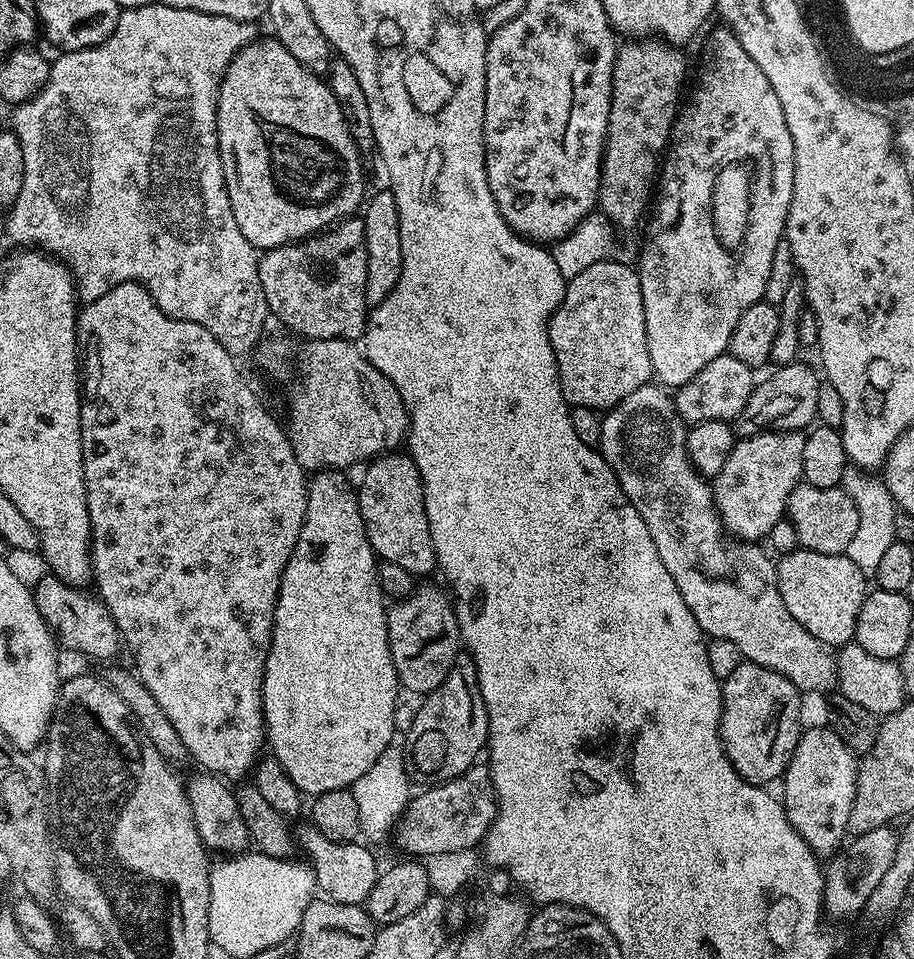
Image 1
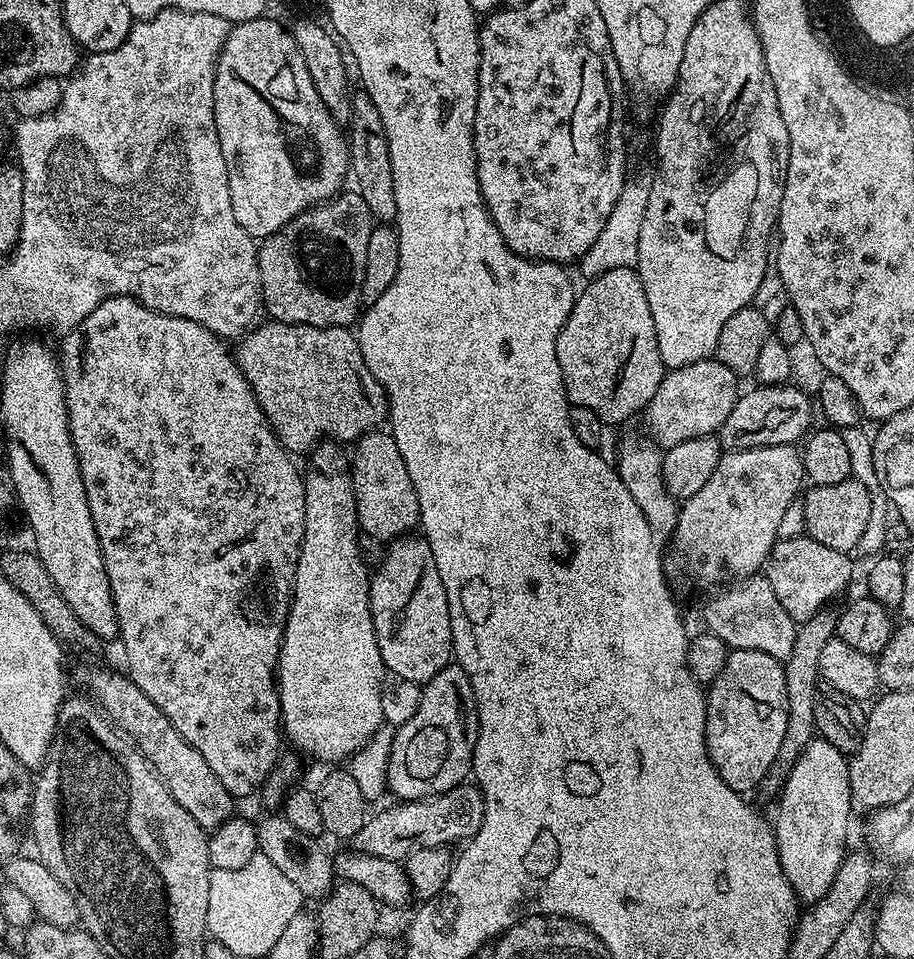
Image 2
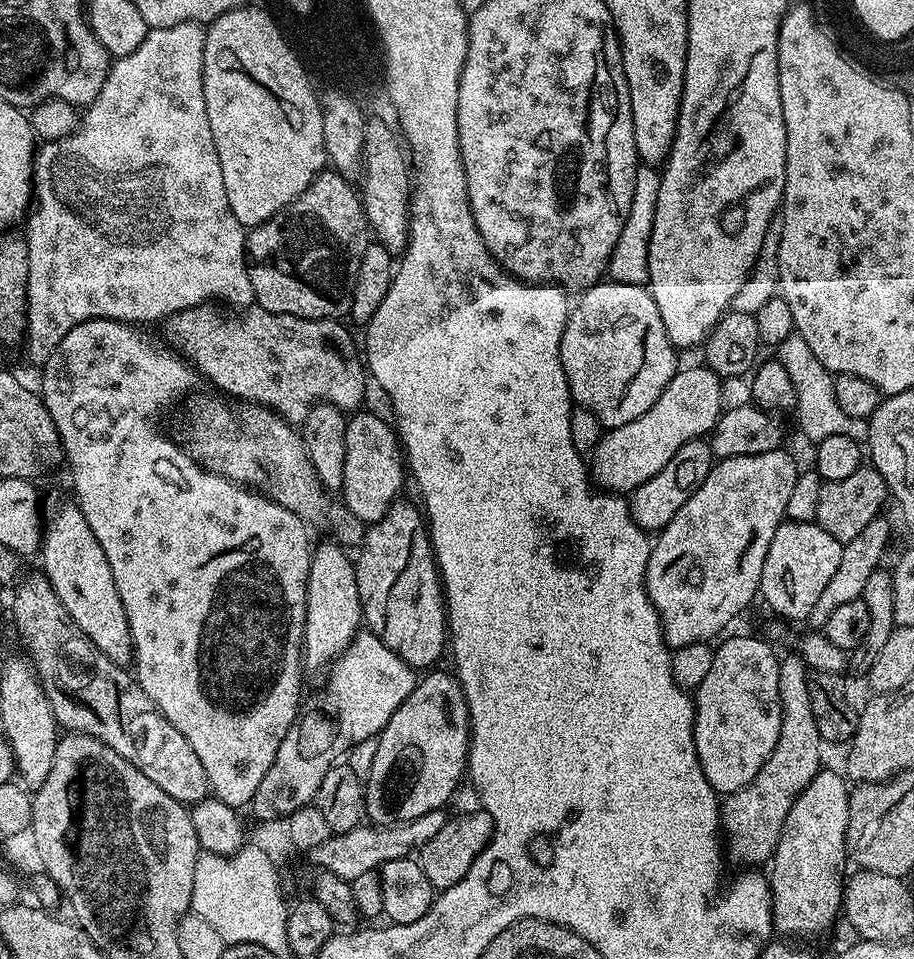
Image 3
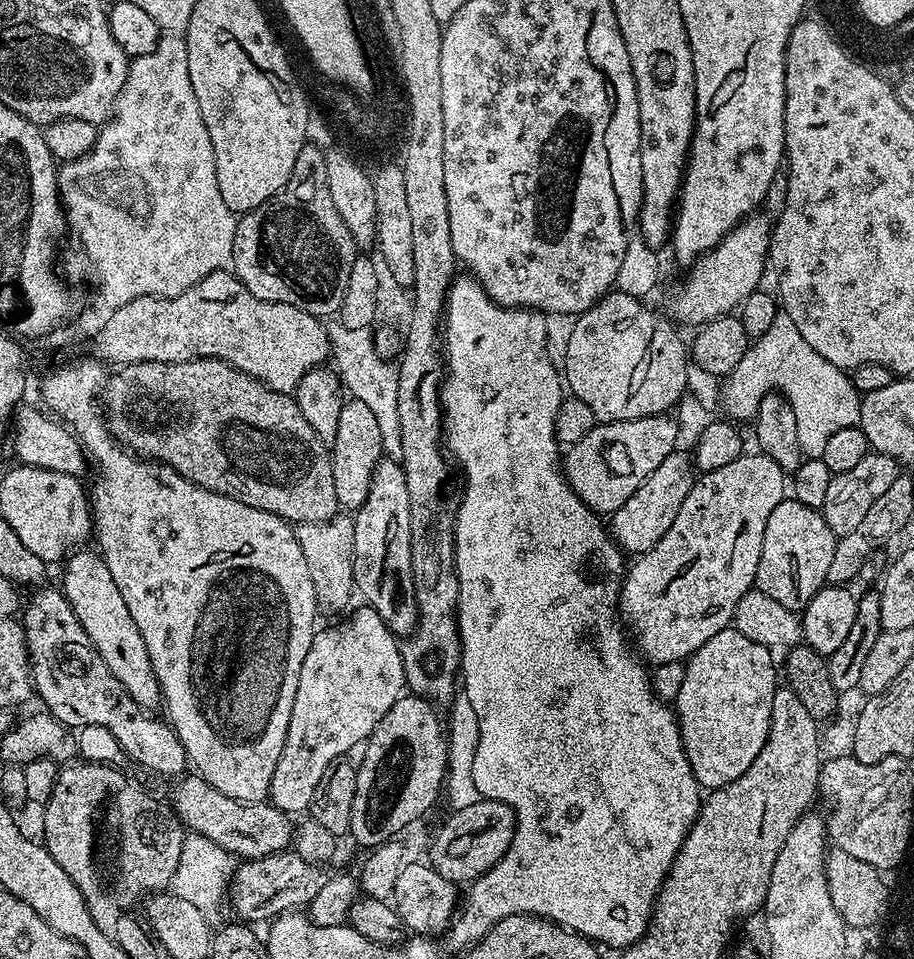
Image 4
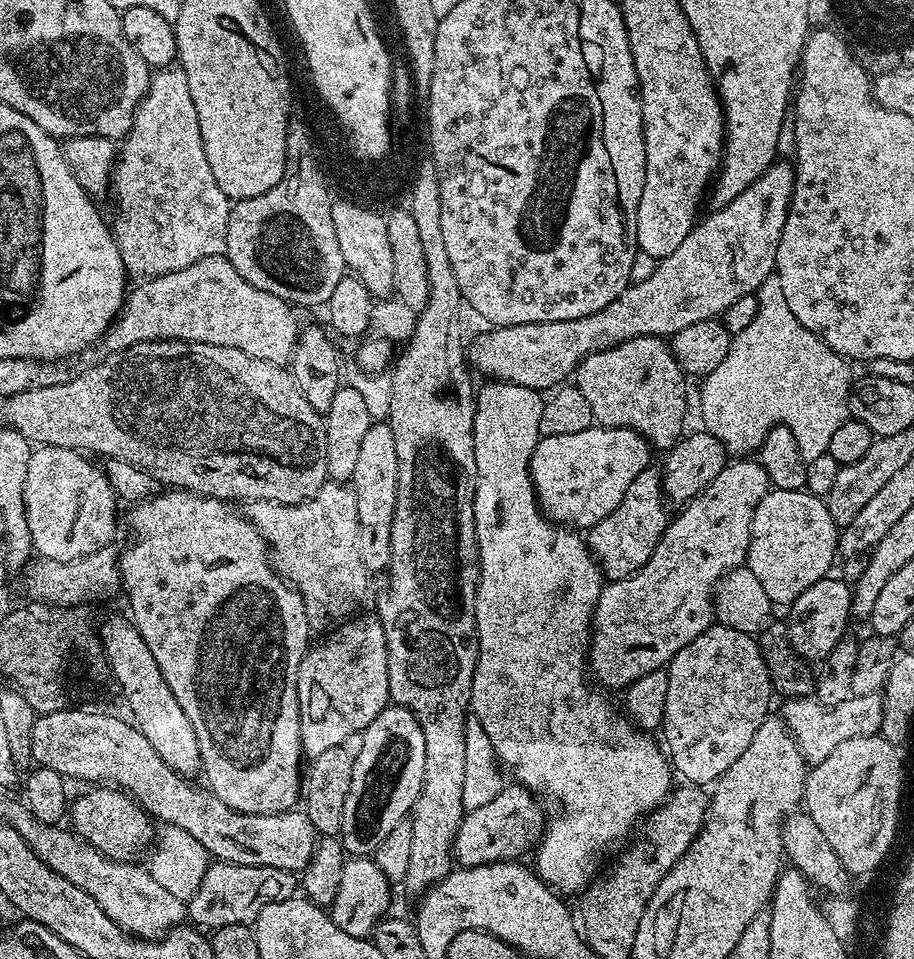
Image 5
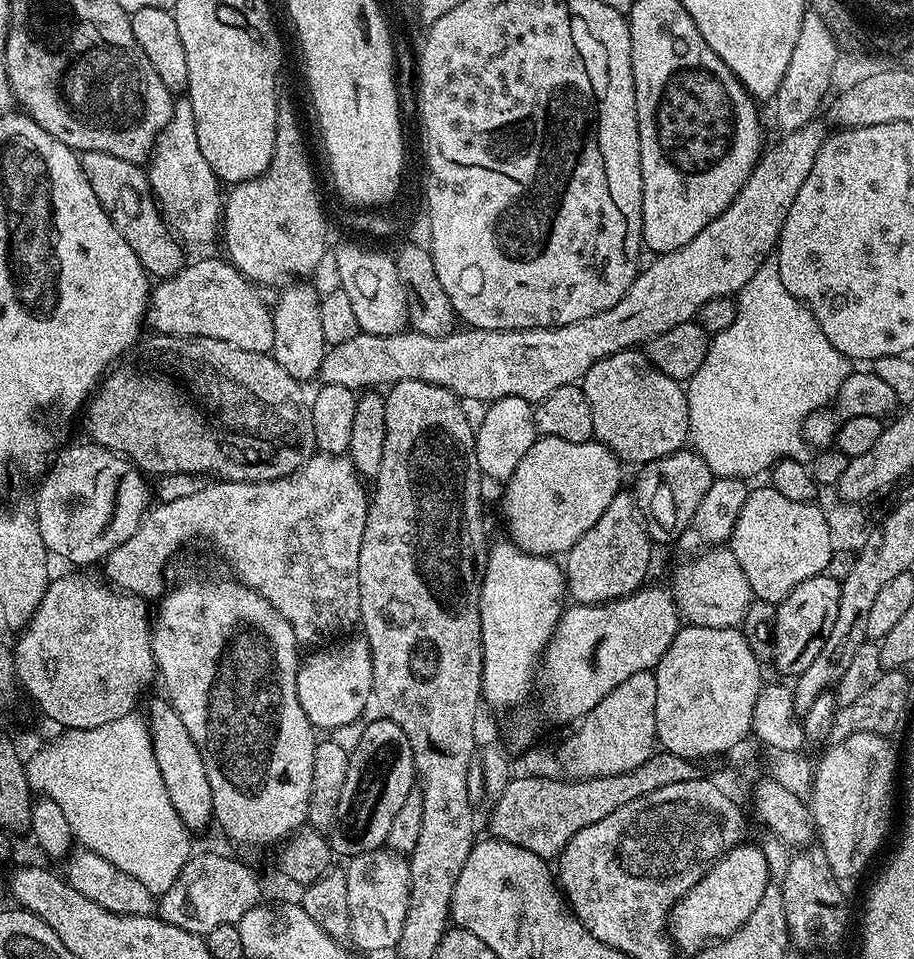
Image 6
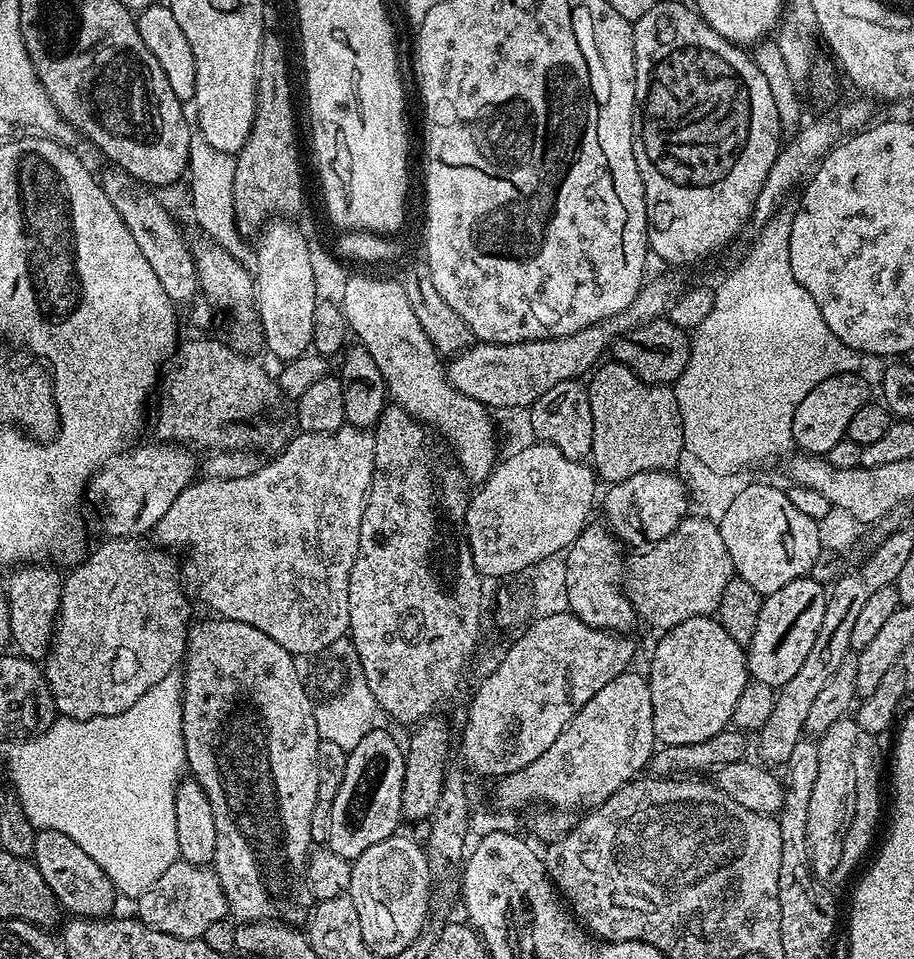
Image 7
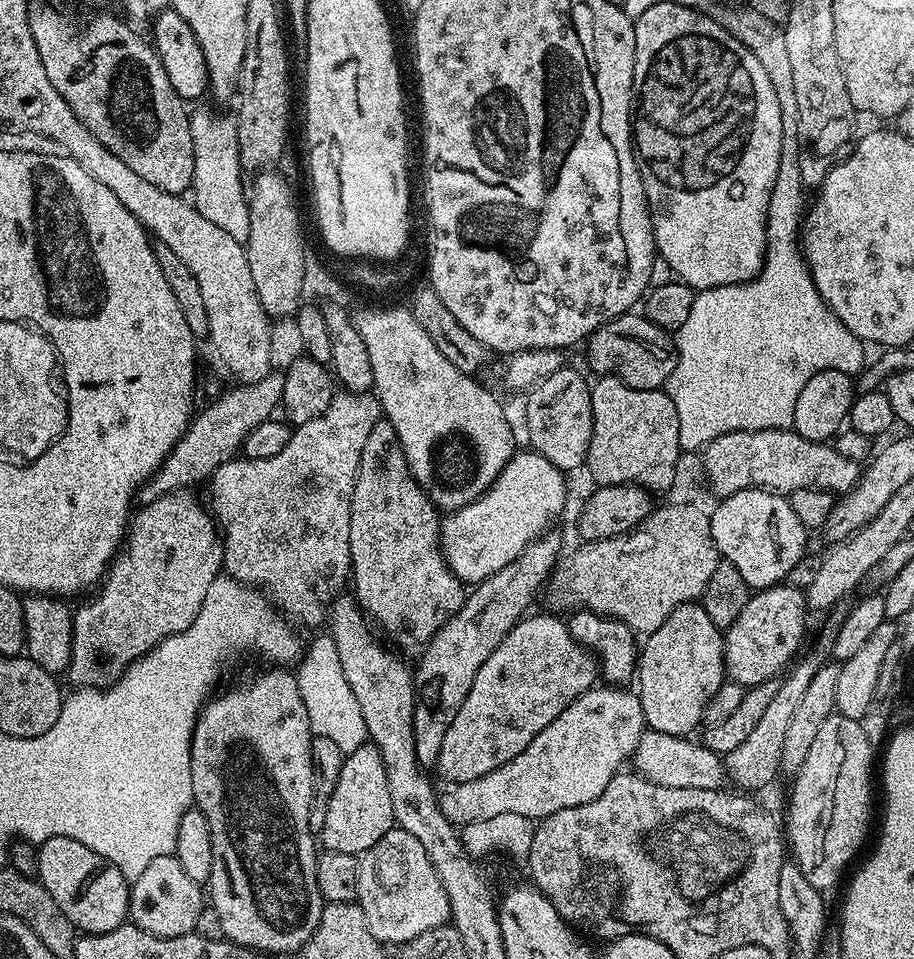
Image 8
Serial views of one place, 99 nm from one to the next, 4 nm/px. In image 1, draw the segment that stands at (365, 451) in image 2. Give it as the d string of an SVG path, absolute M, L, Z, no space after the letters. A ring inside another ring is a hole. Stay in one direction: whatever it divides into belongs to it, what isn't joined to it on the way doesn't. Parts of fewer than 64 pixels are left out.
M381 454L364 470L360 484L358 480L358 499L360 513L364 519L364 529L373 552L384 564L392 564L396 568L406 570L413 578L426 575L431 568L437 567L437 562L434 542L430 538L430 526L426 522L424 483L418 474L418 466L414 466L412 457L407 454Z

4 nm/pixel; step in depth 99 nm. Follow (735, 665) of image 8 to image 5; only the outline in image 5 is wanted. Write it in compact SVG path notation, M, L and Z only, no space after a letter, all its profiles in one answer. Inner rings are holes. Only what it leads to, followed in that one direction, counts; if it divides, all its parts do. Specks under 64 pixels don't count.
M825 578L814 582L810 590L802 590L798 598L790 605L789 616L786 616L788 637L796 655L809 662L824 660L838 642L845 639L848 620L852 614L852 588L843 579Z

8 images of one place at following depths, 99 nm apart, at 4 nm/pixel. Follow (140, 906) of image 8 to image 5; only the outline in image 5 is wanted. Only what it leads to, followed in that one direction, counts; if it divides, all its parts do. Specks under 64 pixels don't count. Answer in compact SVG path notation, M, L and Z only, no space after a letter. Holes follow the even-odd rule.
M212 862L198 890L186 902L186 916L193 925L204 930L215 930L234 923L251 925L258 918L262 906L275 900L293 899L297 892L297 877L286 870L274 870L270 866Z

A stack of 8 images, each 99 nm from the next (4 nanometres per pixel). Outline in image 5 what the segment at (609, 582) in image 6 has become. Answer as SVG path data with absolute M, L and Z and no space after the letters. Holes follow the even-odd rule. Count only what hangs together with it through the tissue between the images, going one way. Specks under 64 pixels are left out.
M649 466L642 470L642 474L638 474L638 478L634 478L634 482L630 482L626 498L622 498L622 502L618 502L618 506L610 510L606 518L602 518L602 522L587 529L588 548L595 556L601 573L609 581L632 576L639 568L646 566L650 554L654 554L654 546L658 546L664 537L664 529L668 527L670 512L664 509L664 504L666 500L661 469Z

